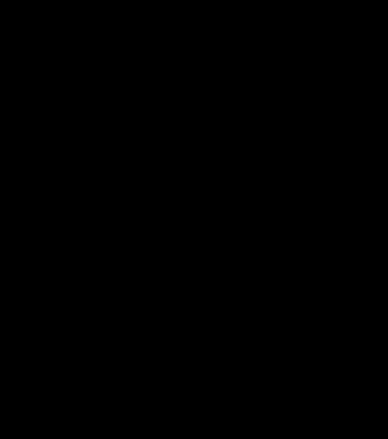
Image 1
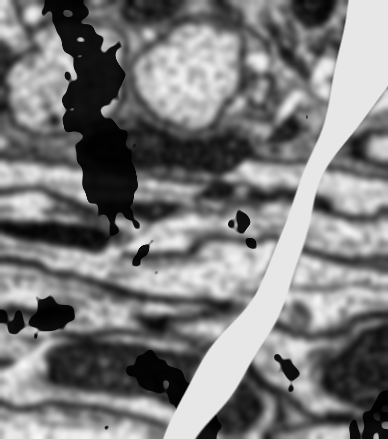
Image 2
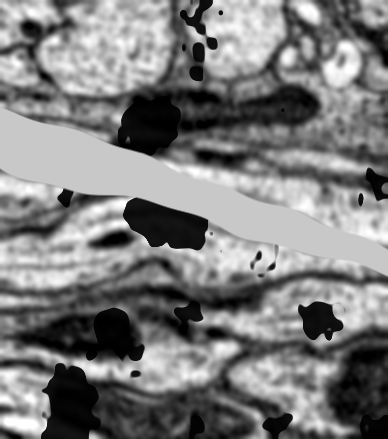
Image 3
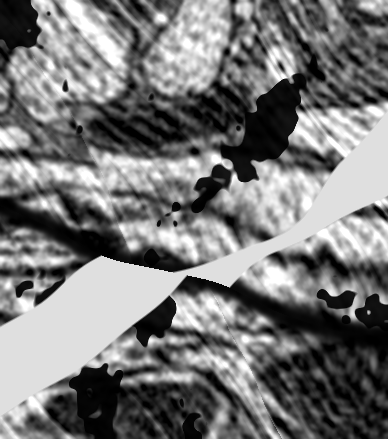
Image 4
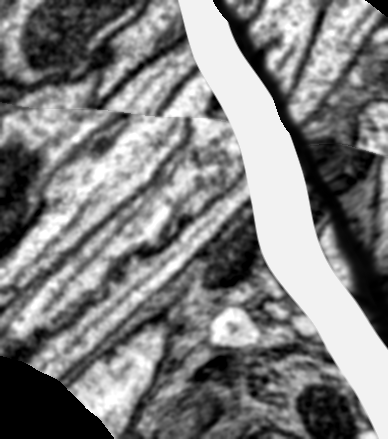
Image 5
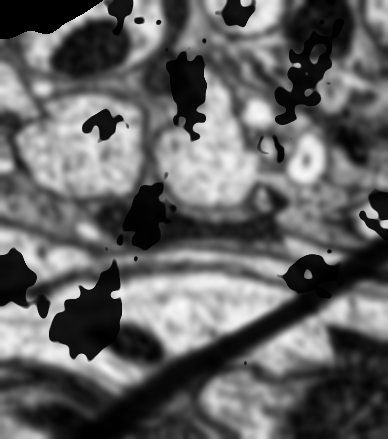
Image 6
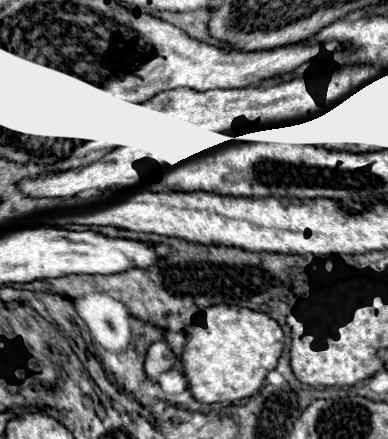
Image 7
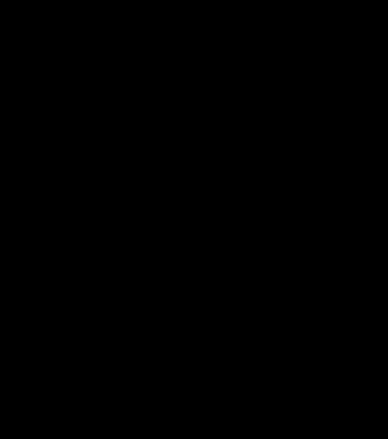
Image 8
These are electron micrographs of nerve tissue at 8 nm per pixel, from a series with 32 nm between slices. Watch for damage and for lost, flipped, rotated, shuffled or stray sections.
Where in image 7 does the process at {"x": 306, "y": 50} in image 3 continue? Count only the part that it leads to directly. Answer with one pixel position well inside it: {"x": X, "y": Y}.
{"x": 158, "y": 359}

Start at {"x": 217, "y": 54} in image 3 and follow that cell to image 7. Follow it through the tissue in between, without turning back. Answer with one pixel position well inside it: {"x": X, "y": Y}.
{"x": 232, "y": 347}

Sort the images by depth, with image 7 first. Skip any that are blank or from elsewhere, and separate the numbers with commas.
7, 4, 2, 5, 6, 3

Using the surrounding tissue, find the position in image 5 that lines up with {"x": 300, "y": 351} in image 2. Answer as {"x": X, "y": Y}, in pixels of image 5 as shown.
{"x": 71, "y": 131}

